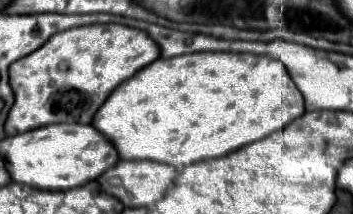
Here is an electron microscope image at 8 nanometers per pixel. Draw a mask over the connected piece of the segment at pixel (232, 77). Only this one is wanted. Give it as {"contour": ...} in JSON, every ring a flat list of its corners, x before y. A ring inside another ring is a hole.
{"contour":[[201,52,157,58,117,86,91,124,113,142,121,160,153,160,183,168,261,140,303,112,303,96,281,60]]}

